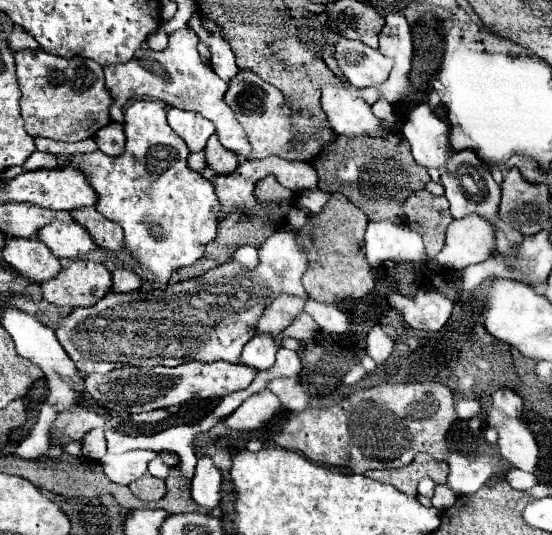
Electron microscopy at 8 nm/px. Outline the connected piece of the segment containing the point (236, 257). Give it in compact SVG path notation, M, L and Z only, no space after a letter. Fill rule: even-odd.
M243 246L243 248L239 248L239 250L233 254L231 262L239 262L239 264L243 264L245 268L255 268L255 266L259 264L257 248L253 248L253 246Z

